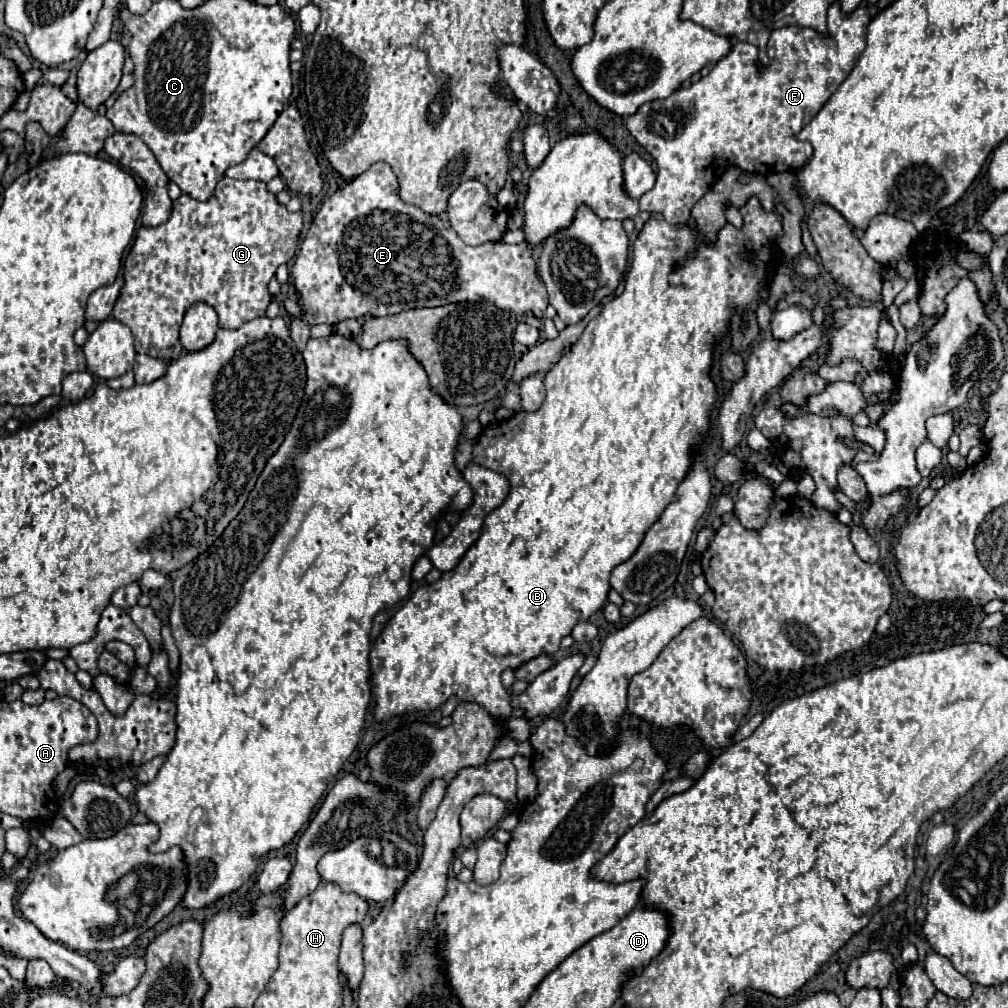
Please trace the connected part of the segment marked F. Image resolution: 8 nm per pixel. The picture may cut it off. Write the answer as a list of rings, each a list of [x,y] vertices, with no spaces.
[[[837,3],[829,7],[827,13],[827,27],[835,31],[835,37],[821,37],[813,29],[801,27],[783,27],[771,33],[767,43],[769,65],[755,65],[757,61],[757,47],[749,43],[733,43],[729,55],[725,55],[707,77],[701,77],[695,85],[687,89],[677,89],[667,99],[657,99],[639,107],[639,111],[625,119],[629,133],[637,139],[637,143],[651,153],[657,161],[657,181],[651,191],[647,191],[639,199],[641,211],[663,215],[669,225],[687,223],[691,217],[691,207],[715,185],[715,181],[723,175],[727,167],[743,167],[749,173],[773,173],[773,151],[775,151],[775,173],[795,171],[803,167],[813,149],[807,141],[797,141],[795,133],[799,133],[827,103],[827,99],[837,91],[837,87],[845,81],[845,77],[855,67],[857,59],[861,57],[867,41],[865,29],[869,25],[869,11],[867,7],[857,7],[853,13],[845,15]]]

